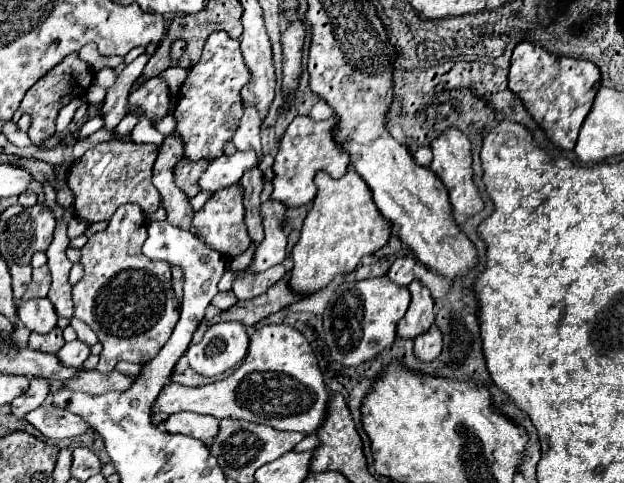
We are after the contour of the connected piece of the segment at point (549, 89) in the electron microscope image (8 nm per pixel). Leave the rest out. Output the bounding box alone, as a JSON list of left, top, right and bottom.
[509,42,599,150]

